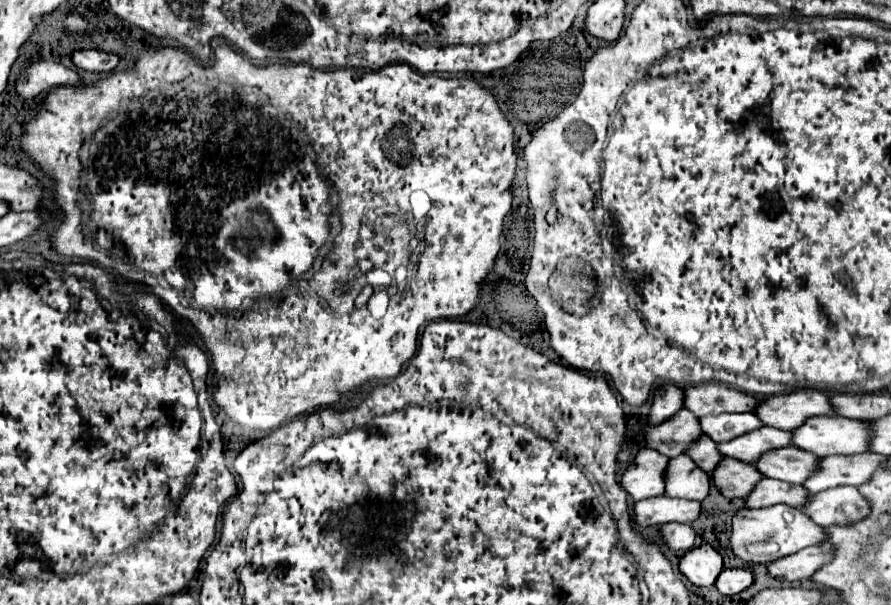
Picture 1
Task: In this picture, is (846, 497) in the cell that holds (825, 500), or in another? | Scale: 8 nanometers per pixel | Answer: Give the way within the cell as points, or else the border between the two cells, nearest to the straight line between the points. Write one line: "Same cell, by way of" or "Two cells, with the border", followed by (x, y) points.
Same cell, by way of (836, 498)

